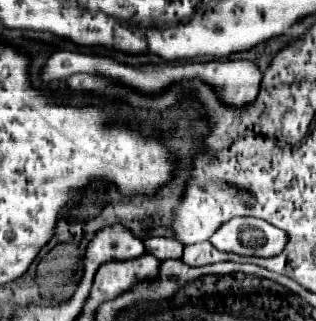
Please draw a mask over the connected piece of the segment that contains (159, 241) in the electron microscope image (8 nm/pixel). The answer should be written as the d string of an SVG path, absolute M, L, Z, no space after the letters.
M147 238L143 244L145 244L147 252L151 252L159 260L181 258L181 254L183 254L183 244L175 238Z

